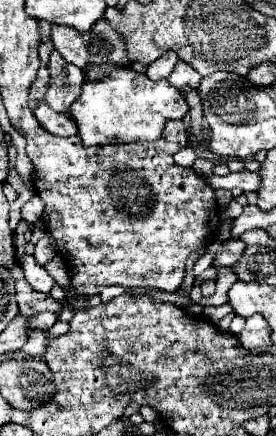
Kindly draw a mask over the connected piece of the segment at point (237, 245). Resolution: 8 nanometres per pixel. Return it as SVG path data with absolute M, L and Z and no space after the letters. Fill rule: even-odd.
M228 240L214 256L214 266L234 266L240 262L246 244L242 240Z

